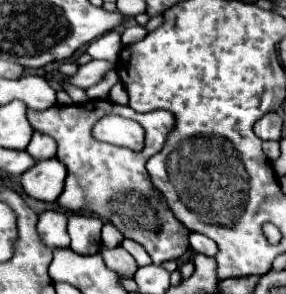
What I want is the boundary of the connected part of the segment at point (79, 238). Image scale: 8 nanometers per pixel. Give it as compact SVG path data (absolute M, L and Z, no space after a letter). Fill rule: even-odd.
M72 214L68 218L68 234L72 238L70 248L76 254L98 254L100 252L100 218Z

